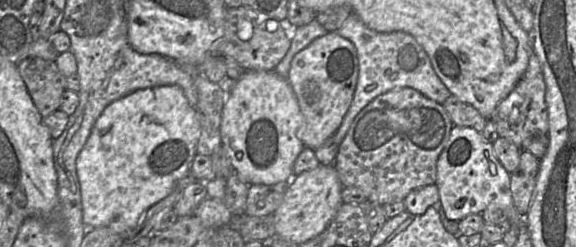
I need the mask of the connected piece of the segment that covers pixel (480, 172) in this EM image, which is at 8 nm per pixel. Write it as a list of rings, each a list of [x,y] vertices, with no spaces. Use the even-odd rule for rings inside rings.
[[[453,125],[437,161],[436,185],[439,201],[449,220],[460,221],[471,214],[482,213],[490,205],[503,209],[511,224],[519,227],[526,217],[518,212],[513,203],[511,174],[496,157],[493,145],[474,128]]]

